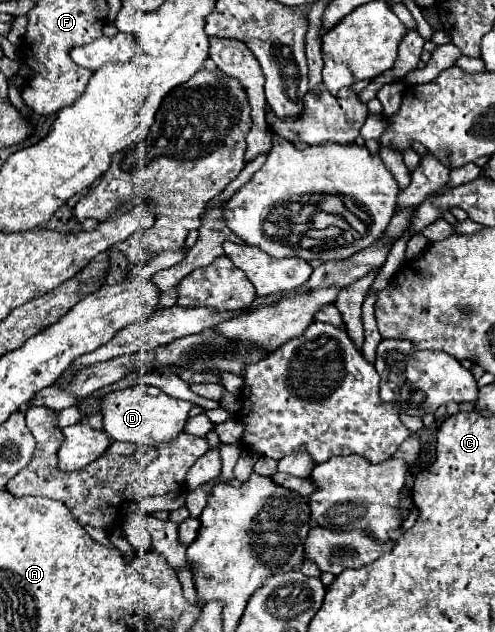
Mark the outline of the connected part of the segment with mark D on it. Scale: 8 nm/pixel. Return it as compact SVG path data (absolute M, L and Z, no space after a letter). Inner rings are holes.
M131 386L125 390L109 392L103 404L105 432L117 442L131 442L143 446L169 444L183 432L191 406L191 402L167 396L155 386Z

